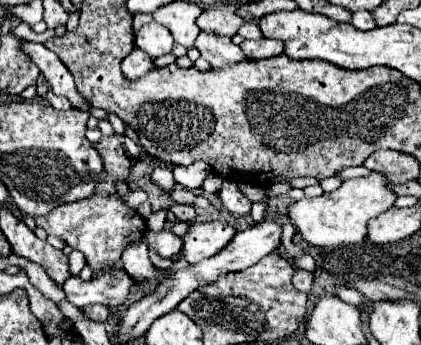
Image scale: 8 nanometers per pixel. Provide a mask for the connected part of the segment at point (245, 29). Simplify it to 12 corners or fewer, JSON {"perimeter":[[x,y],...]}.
{"perimeter":[[243,23],[239,35],[245,39],[261,39],[257,23]]}

